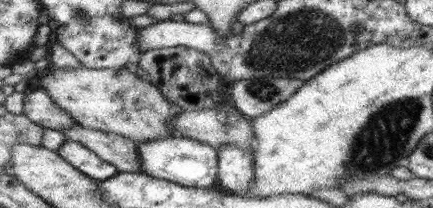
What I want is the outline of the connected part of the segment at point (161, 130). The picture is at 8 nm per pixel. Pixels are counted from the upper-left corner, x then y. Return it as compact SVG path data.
M53 67L48 74L38 76L41 89L45 89L53 102L65 110L76 124L114 132L137 144L151 139L173 137L170 132L170 120L181 110L171 104L160 93L161 90L143 78L141 73L133 73L127 68L91 70L85 67Z

